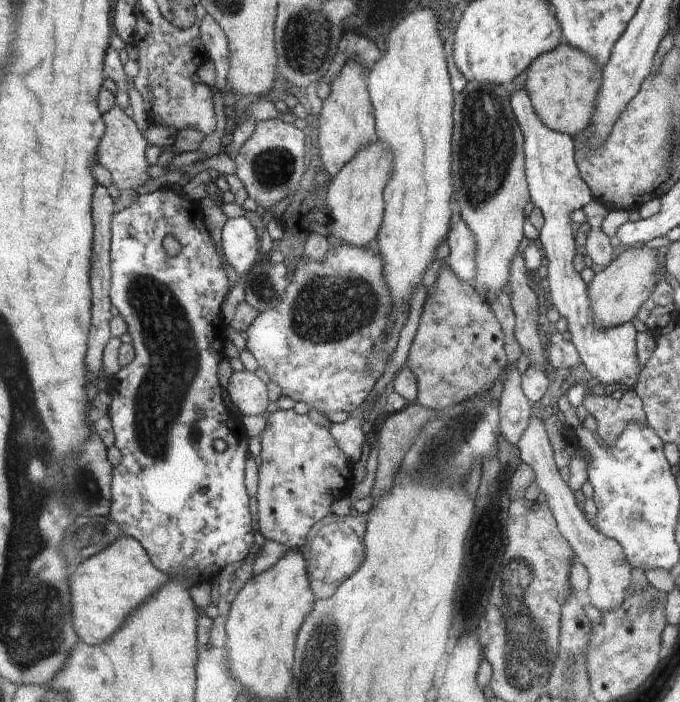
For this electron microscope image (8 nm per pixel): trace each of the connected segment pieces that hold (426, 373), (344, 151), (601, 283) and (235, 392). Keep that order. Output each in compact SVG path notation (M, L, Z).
M445 258L433 288L428 291L407 357L406 365L417 377L416 402L441 412L488 390L500 378L500 364L502 368L508 364L502 342L502 328L490 312L488 302L480 300L473 284L463 281Z
M352 55L334 78L328 98L323 101L319 116L319 153L324 170L333 178L354 158L357 150L376 141L376 112L371 100L368 78L372 72L360 55Z
M648 245L631 248L622 252L608 266L605 266L604 270L595 274L594 279L588 283L595 329L607 329L617 324L624 324L638 314L644 300L653 294L656 272L660 270L660 262L656 254L658 249L650 248Z
M233 372L226 386L228 398L240 416L260 416L268 406L266 384L254 372Z

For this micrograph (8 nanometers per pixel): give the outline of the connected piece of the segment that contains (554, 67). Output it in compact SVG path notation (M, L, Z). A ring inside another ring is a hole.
M563 41L554 51L534 59L527 69L524 88L531 96L534 110L547 127L573 137L591 124L603 83L603 70L592 55Z

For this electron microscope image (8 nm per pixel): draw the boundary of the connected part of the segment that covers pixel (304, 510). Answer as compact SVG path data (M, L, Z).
M294 409L283 411L276 410L267 414L267 423L261 440L262 464L258 469L258 489L254 500L256 504L256 524L258 530L268 541L276 541L284 546L303 548L306 550L310 544L310 532L314 531L314 524L326 520L334 512L334 504L342 497L351 497L352 486L356 483L354 460L350 460L339 448L334 440L327 422L314 424L308 415L299 415Z

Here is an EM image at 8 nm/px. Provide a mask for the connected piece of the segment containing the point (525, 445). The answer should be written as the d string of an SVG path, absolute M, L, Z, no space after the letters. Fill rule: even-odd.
M533 408L531 410L528 424L516 444L521 459L534 469L535 483L541 488L541 492L546 494L546 502L556 516L558 528L573 545L574 552L578 555L578 563L582 564L589 574L587 602L600 611L612 610L623 603L631 586L632 566L627 561L623 546L617 540L604 536L577 506L574 493L568 488L567 482L562 480L559 466L555 463L545 424L538 418L538 414L533 413Z

